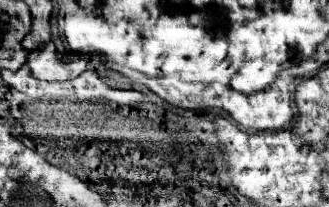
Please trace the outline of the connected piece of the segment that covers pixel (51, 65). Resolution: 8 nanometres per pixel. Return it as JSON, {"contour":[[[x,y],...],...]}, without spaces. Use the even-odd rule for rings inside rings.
{"contour":[[[54,43],[44,45],[42,49],[30,51],[26,65],[32,71],[32,77],[42,79],[42,81],[68,81],[68,79],[80,75],[84,69],[84,61],[78,61],[78,63],[60,61],[56,57]]]}

